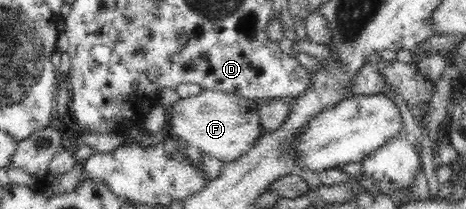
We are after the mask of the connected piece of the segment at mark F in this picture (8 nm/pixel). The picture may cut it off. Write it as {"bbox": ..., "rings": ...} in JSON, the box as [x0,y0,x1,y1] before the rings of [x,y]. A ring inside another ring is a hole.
{"bbox":[167,90,263,164],"rings":[[[202,90],[196,96],[184,95],[179,102],[168,106],[167,134],[195,147],[211,164],[238,160],[247,154],[263,135],[259,122],[257,101],[219,90]]]}

